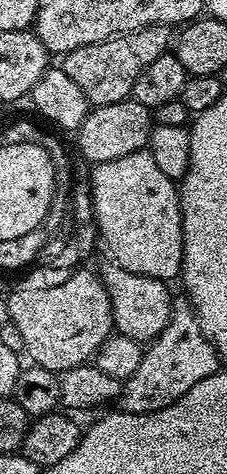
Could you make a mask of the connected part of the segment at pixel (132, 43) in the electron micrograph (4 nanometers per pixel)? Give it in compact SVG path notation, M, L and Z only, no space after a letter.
M154 23L125 35L113 35L111 38L94 43L81 45L62 56L61 66L65 73L85 93L88 104L100 107L113 105L113 101L131 98L137 77L157 61L157 57L168 54L173 43L173 31L166 23Z

